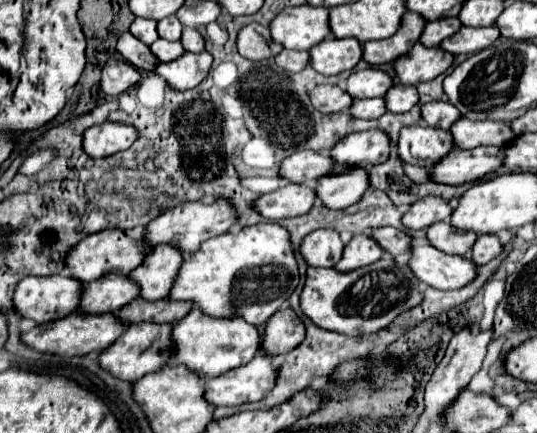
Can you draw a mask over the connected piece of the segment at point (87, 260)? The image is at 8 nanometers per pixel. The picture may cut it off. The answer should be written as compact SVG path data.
M105 229L101 233L93 233L93 235L85 237L83 241L79 241L67 255L67 267L69 267L71 277L89 283L89 281L95 281L107 273L129 275L137 265L141 265L141 261L151 251L153 249L145 249L145 245L141 245L141 239L131 239L125 231Z

